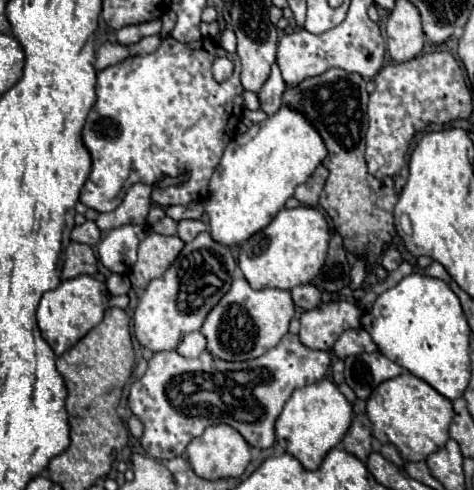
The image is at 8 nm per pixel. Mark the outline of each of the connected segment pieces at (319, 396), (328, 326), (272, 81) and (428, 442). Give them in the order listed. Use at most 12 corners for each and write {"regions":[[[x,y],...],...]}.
{"regions":[[[331,379],[297,389],[277,443],[313,471],[339,445],[353,407]],[[345,299],[301,313],[299,339],[329,351],[361,309]],[[271,65],[271,75],[259,91],[261,109],[277,113],[285,81],[279,65]],[[411,373],[367,399],[379,443],[425,461],[447,443],[453,405]]]}

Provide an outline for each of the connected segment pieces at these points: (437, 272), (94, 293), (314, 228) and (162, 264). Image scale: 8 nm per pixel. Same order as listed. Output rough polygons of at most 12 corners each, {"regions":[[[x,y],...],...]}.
{"regions":[[[438,262],[424,270],[425,274],[449,283],[452,279]],[[79,275],[43,293],[41,337],[55,355],[101,323],[127,307],[105,283]],[[315,207],[281,209],[239,249],[253,289],[293,289],[325,263]],[[151,231],[139,243],[131,283],[145,287],[177,259],[179,237]]]}

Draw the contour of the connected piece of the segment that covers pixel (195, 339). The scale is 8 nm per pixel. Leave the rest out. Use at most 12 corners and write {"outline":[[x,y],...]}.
{"outline":[[187,333],[175,351],[197,357],[205,351],[205,337]]}

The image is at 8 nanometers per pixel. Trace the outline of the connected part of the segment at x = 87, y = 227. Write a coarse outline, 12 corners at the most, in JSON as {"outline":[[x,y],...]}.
{"outline":[[95,221],[73,227],[71,239],[85,245],[97,245],[101,231]]}

